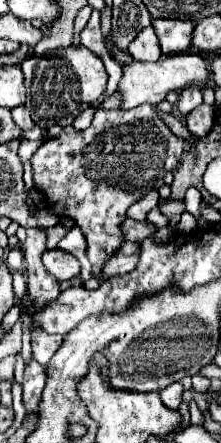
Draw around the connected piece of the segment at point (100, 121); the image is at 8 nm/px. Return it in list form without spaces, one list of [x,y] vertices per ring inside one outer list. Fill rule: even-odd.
[[[145,104],[133,110],[105,110],[99,108],[93,116],[93,122],[85,130],[75,130],[65,126],[57,138],[45,140],[39,150],[31,156],[33,164],[33,182],[39,192],[47,198],[47,208],[51,208],[59,218],[73,218],[87,238],[87,256],[93,264],[93,276],[101,280],[103,266],[123,244],[123,222],[127,220],[127,208],[137,202],[145,192],[149,192],[157,180],[161,180],[169,170],[179,166],[179,160],[185,152],[183,138],[175,136],[171,128],[155,114],[153,106]]]

